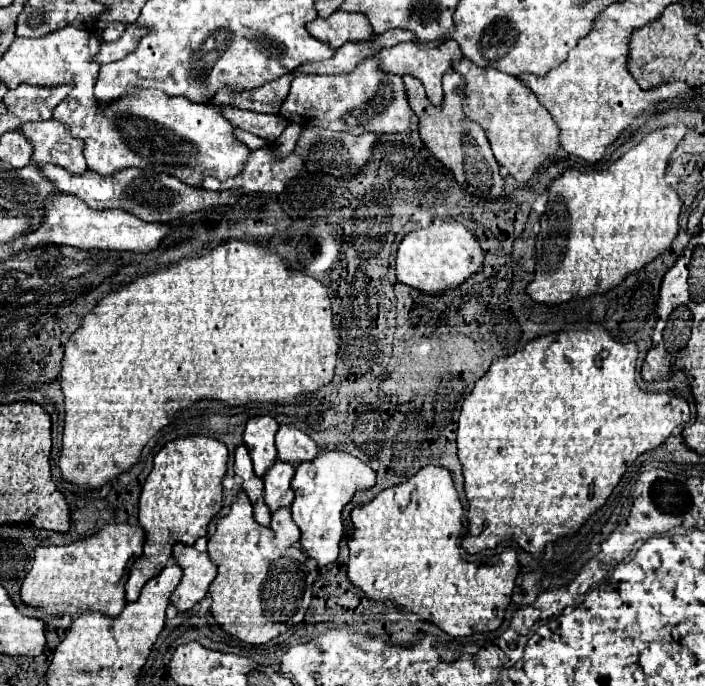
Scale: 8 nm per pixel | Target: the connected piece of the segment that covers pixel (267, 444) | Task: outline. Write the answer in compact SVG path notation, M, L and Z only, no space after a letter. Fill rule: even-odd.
M254 417L248 421L244 431L244 445L250 451L254 471L258 477L264 479L264 473L272 467L272 461L276 459L276 435L278 423L272 417Z

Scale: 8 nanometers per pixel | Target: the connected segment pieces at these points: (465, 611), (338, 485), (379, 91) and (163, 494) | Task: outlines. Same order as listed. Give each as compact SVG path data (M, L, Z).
M434 465L420 469L406 483L382 491L366 507L352 511L354 533L352 539L348 541L350 547L348 579L352 581L354 587L362 591L366 599L374 603L392 603L396 607L404 607L410 613L420 615L420 619L434 623L448 635L464 637L472 633L496 631L504 621L506 607L510 605L510 595L520 565L512 549L506 549L490 565L464 561L458 549L462 515L464 509L452 483L450 471Z
M322 449L314 461L300 463L292 479L296 499L292 503L292 519L300 527L300 543L304 553L316 561L318 567L334 565L338 559L338 543L342 539L342 509L354 499L358 491L366 491L376 485L374 471L360 459L354 459L342 451Z
M378 57L362 61L352 73L340 75L298 75L292 81L288 99L284 101L280 115L300 127L324 127L332 131L346 131L352 135L360 133L404 133L410 129L414 111L408 103L408 95L401 76L386 75L378 69Z
M186 437L170 441L154 457L154 469L148 475L142 497L138 523L144 531L144 555L132 565L126 581L126 601L132 603L142 587L168 565L176 543L194 545L208 533L212 517L222 509L222 477L226 475L228 449L210 437Z

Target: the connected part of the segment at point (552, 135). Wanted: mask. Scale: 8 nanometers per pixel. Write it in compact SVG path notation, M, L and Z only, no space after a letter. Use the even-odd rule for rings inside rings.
M468 59L456 61L454 69L466 79L466 99L464 113L468 119L476 121L494 151L496 161L512 175L516 181L530 181L538 169L560 149L560 133L550 113L538 103L536 95L516 77L494 69L480 69Z

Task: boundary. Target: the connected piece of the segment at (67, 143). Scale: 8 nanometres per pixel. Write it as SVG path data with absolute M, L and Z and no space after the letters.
M50 119L50 121L26 123L22 125L22 133L28 137L34 149L32 161L54 163L76 175L88 171L82 153L84 141L74 139L60 121Z

